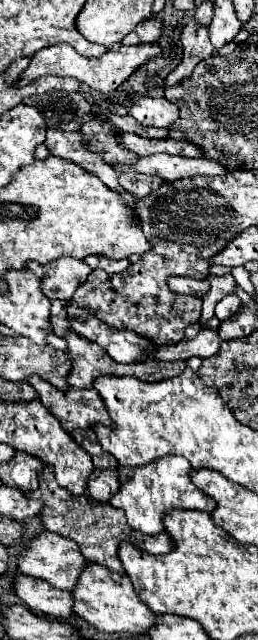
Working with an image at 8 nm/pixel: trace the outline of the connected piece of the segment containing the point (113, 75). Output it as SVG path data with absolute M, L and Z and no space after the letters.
M57 43L53 47L45 47L41 51L37 51L37 55L33 55L31 65L27 67L25 73L21 73L21 83L31 83L41 75L57 75L57 77L75 77L79 81L83 81L85 85L89 85L91 89L99 91L99 93L111 93L115 91L121 83L125 83L141 65L145 65L151 59L163 57L163 49L159 45L135 45L135 47L125 47L125 45L117 45L111 51L107 51L101 57L83 57L77 51L73 51L73 47L65 45L65 43Z

